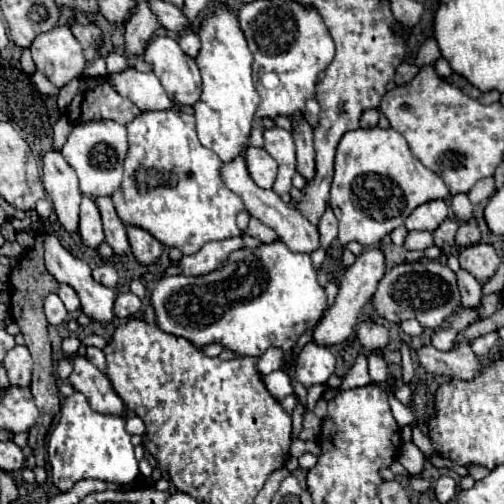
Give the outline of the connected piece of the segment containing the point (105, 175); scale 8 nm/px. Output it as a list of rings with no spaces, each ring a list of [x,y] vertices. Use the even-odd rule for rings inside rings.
[[[88,120],[74,126],[68,136],[62,156],[76,170],[80,180],[80,192],[86,196],[110,196],[122,182],[122,162],[128,152],[126,126],[114,120]]]

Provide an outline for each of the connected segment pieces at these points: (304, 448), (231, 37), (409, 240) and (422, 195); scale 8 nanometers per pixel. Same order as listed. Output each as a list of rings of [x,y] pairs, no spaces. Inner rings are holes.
[[[294,440],[292,442],[292,448],[290,448],[290,454],[292,456],[302,456],[304,452],[314,452],[316,456],[318,456],[318,444],[314,442],[314,444],[308,444],[308,442],[302,442],[302,440]]]
[[[214,2],[206,12],[198,36],[202,48],[196,56],[198,70],[202,74],[202,94],[192,106],[198,126],[198,138],[202,146],[214,150],[222,162],[232,160],[238,152],[246,150],[254,112],[260,104],[260,96],[252,80],[252,52],[248,50],[244,32],[240,30],[238,16],[226,2]]]
[[[408,232],[404,240],[406,250],[426,250],[434,244],[430,232]]]
[[[358,128],[342,136],[336,150],[336,172],[330,192],[330,204],[338,218],[338,240],[342,246],[352,240],[362,246],[374,246],[396,226],[402,226],[416,206],[448,196],[450,190],[442,178],[412,156],[400,132],[394,132],[392,128]]]

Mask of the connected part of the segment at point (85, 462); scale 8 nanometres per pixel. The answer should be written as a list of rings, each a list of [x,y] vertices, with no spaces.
[[[74,392],[62,404],[60,422],[48,440],[48,460],[52,464],[52,482],[60,492],[68,492],[76,482],[86,478],[130,484],[140,476],[124,418],[94,412],[80,392]]]

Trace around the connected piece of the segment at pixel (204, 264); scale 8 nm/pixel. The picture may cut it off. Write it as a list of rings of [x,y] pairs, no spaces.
[[[242,236],[220,240],[220,242],[210,242],[200,252],[184,256],[178,262],[178,266],[184,276],[204,276],[204,274],[220,268],[228,260],[228,256],[242,246],[244,246]]]

